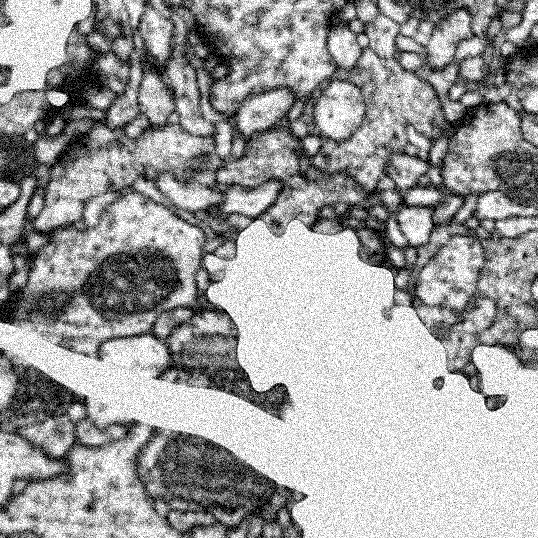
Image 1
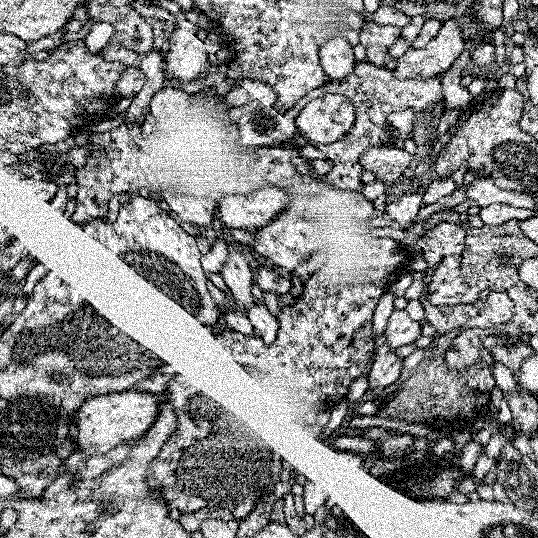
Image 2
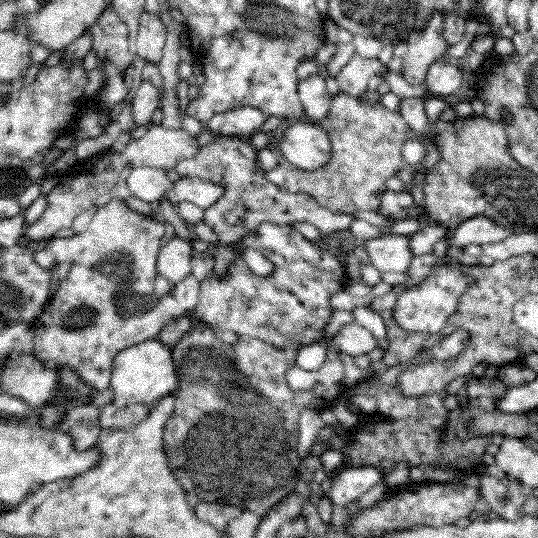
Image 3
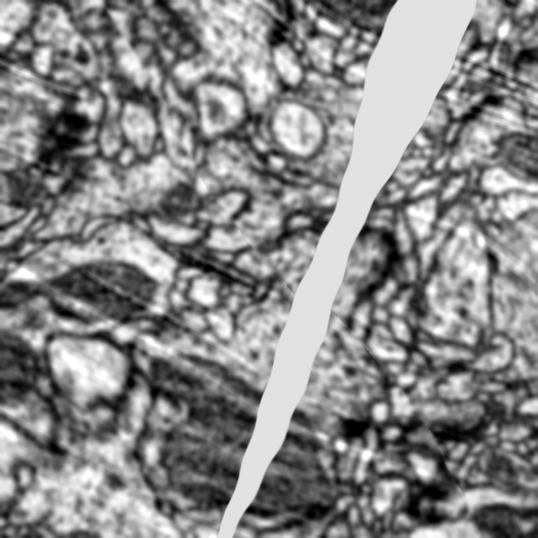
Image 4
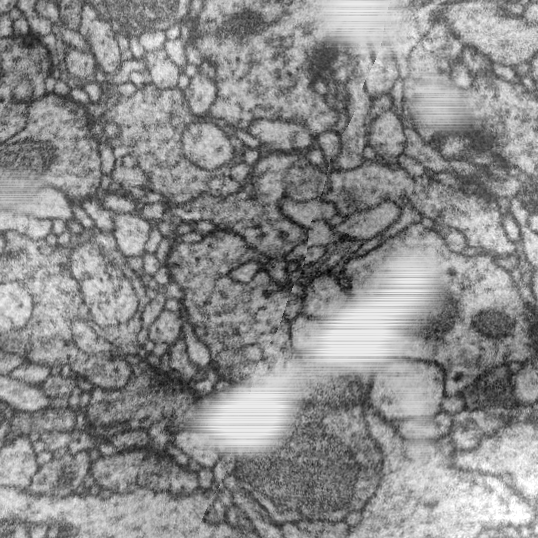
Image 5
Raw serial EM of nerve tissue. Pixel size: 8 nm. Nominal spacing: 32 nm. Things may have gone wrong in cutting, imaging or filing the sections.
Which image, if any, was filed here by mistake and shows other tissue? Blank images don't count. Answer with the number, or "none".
none

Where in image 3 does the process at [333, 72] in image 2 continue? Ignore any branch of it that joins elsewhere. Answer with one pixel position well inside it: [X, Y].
[315, 96]

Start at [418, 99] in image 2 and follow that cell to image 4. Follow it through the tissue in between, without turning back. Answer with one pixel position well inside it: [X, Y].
[338, 106]

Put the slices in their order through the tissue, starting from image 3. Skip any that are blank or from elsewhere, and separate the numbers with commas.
3, 5, 1, 4, 2

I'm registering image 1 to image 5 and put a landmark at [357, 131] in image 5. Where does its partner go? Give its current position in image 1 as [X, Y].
[182, 94]

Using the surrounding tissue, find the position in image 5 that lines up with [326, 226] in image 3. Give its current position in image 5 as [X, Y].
[184, 216]

